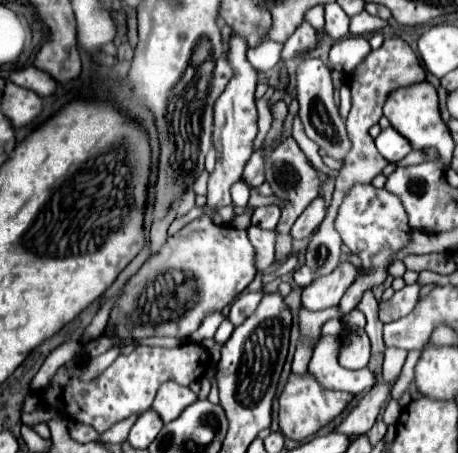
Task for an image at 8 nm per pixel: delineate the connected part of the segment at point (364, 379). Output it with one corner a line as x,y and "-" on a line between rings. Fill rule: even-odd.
339,336
337,338
321,338
315,346
313,358
309,362
309,372
329,390
345,390
359,394
363,390
371,389
377,382
375,372
369,368
361,370
347,370
337,362
339,350

